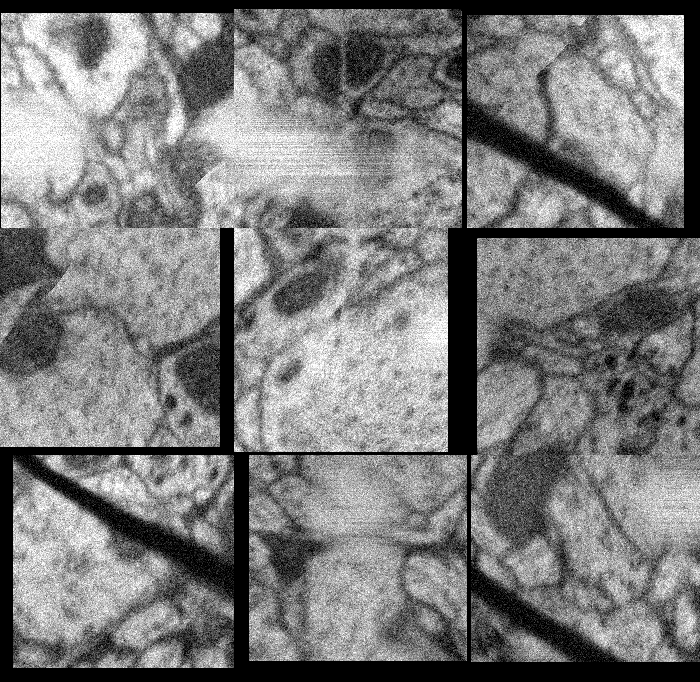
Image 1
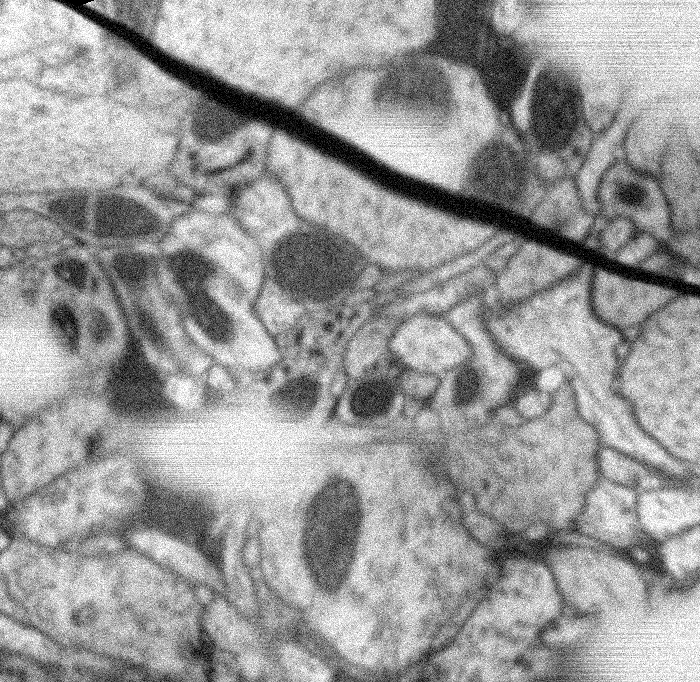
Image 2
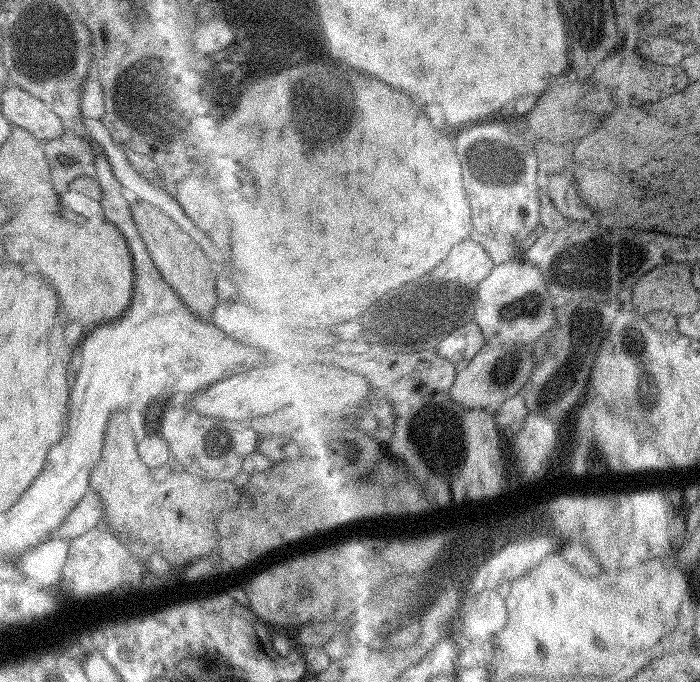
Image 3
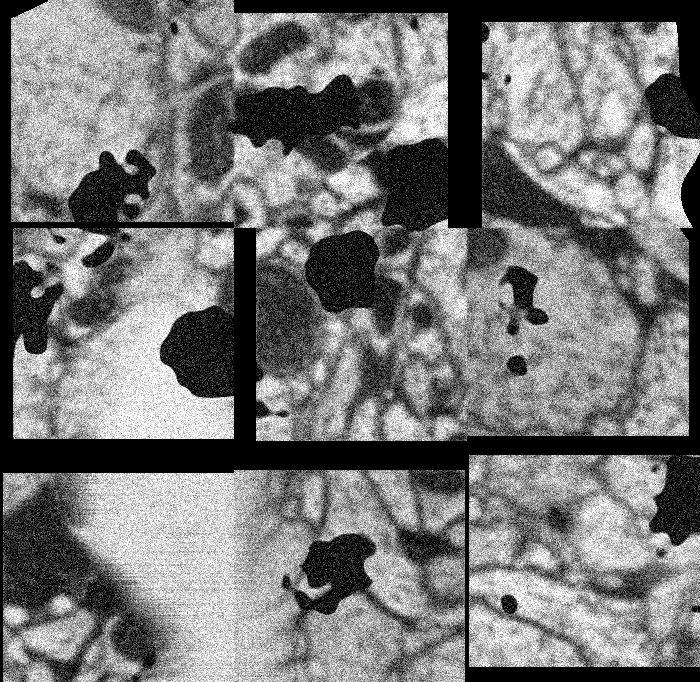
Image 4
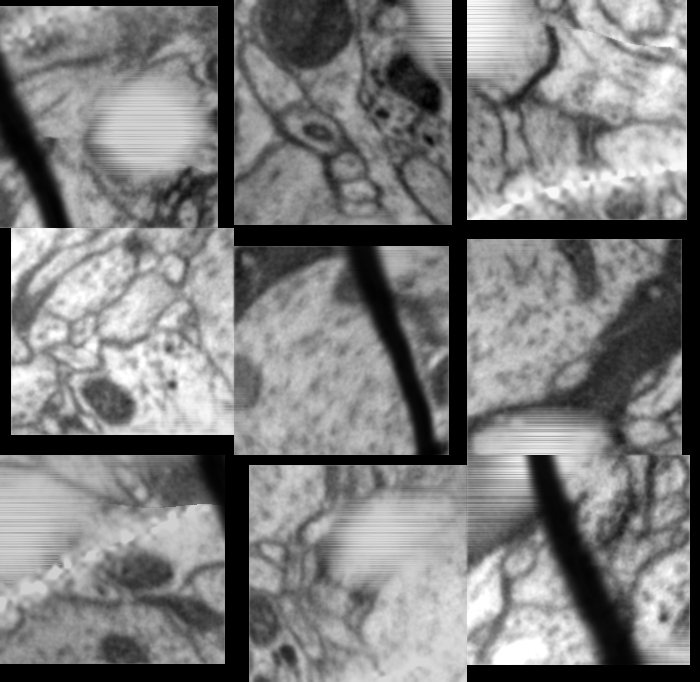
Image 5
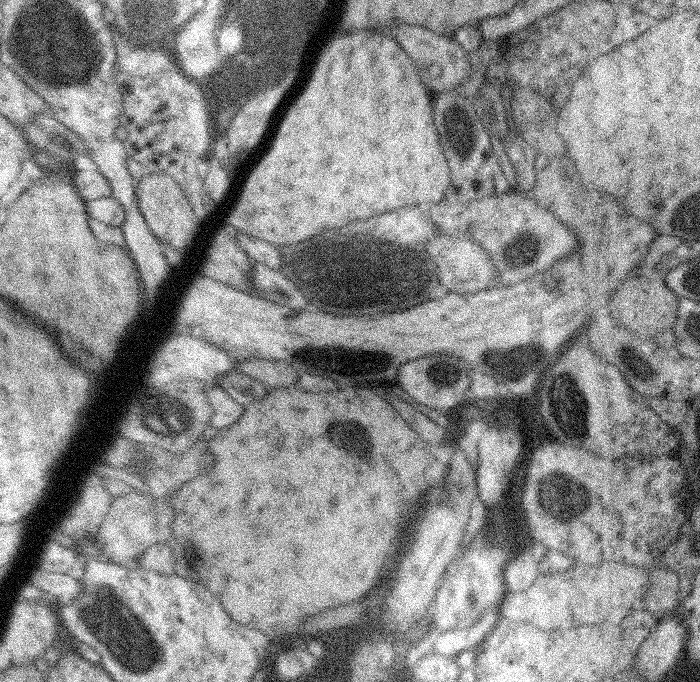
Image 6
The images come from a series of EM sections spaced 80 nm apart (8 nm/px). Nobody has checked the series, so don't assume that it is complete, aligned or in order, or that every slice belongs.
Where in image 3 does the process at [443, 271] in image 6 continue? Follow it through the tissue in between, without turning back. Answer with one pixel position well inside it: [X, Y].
[515, 312]

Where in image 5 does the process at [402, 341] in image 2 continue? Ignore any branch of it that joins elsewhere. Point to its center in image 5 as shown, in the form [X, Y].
[651, 150]

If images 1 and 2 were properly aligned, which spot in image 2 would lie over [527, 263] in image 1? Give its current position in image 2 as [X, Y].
[429, 222]

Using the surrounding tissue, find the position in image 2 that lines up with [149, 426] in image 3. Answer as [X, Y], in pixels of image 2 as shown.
[536, 382]

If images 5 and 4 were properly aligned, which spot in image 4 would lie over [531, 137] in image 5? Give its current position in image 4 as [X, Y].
[444, 609]

